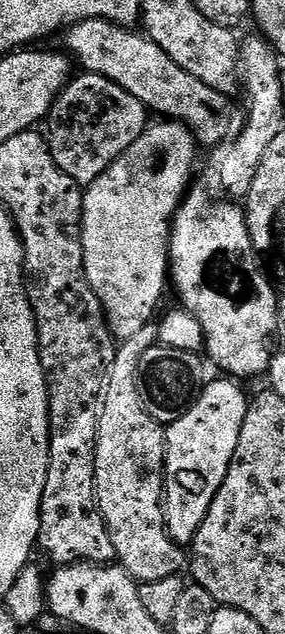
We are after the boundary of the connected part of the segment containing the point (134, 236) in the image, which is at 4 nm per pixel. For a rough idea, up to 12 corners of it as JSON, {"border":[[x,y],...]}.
{"border":[[151,123],[82,198],[86,277],[109,335],[168,288],[196,141]]}

